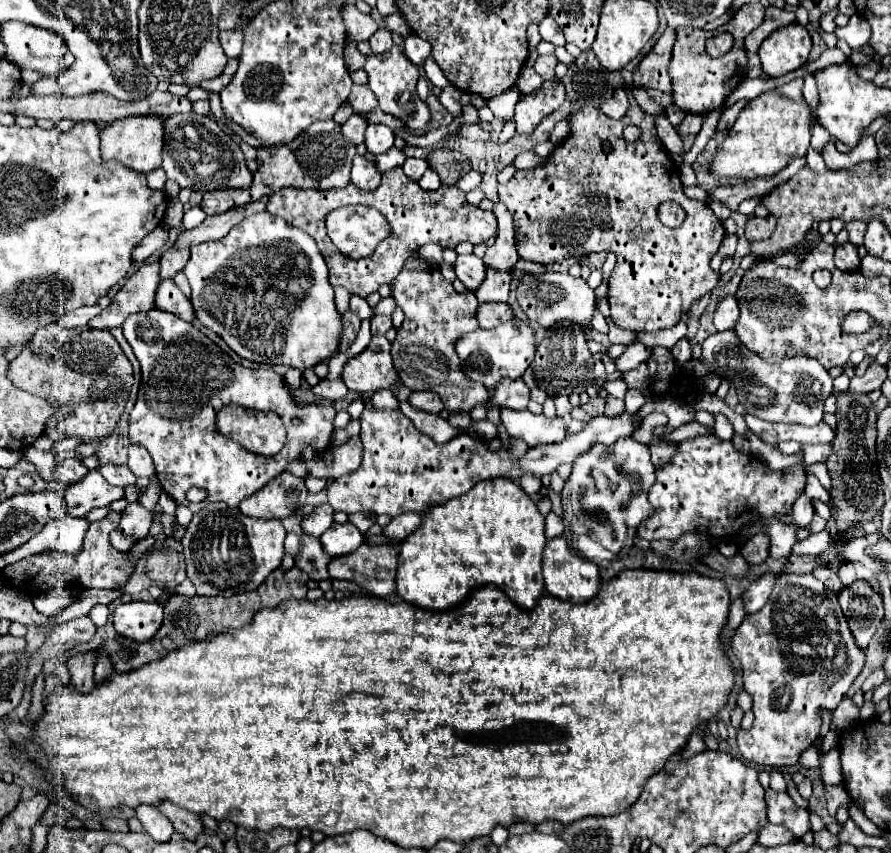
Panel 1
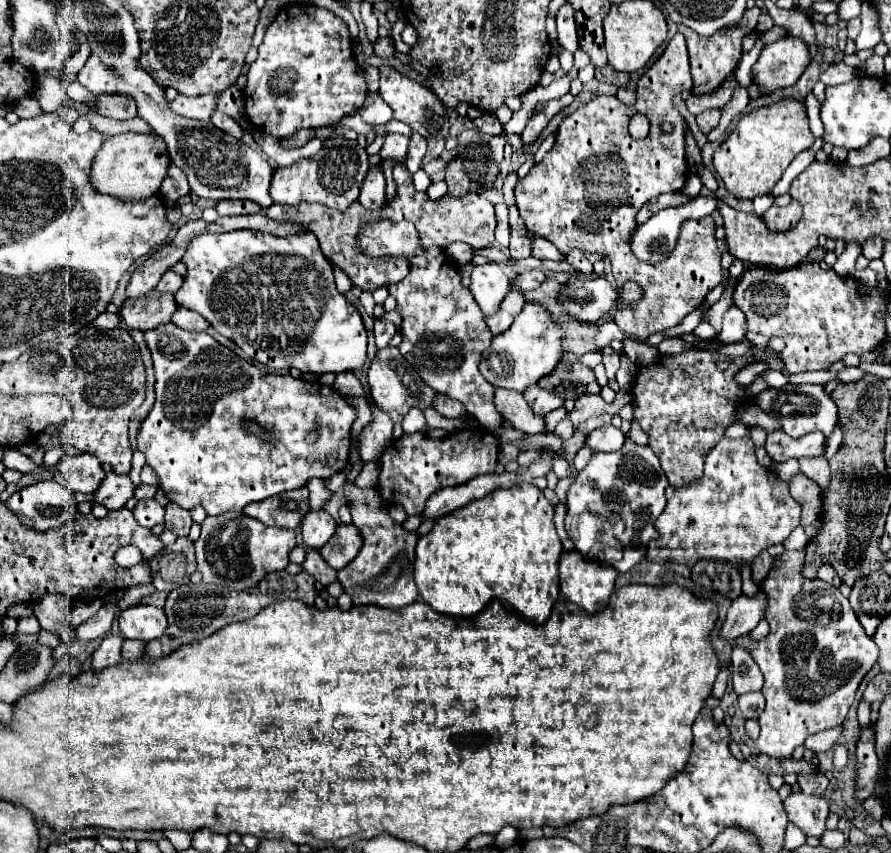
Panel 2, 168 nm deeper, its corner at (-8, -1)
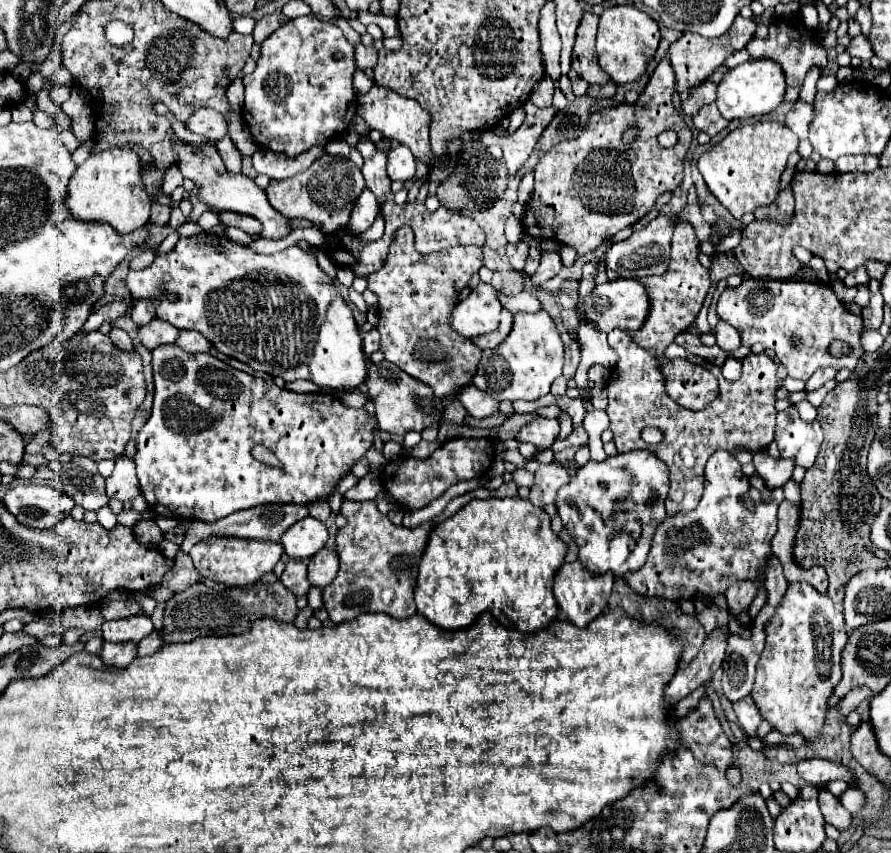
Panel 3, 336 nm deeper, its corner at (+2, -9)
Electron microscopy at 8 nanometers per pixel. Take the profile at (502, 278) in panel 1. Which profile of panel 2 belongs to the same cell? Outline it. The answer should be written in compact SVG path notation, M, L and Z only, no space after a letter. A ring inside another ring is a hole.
M533 269L533 271L527 271L527 273L519 275L519 277L515 277L509 289L511 289L511 291L521 291L521 293L525 293L525 291L537 289L543 281L545 281L543 269Z

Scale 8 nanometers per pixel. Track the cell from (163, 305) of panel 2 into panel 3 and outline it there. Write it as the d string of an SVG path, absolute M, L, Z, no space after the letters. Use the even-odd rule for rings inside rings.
M153 319L151 325L145 325L139 329L139 339L147 349L155 349L167 343L175 343L179 337L179 329L173 325L167 325L167 321Z

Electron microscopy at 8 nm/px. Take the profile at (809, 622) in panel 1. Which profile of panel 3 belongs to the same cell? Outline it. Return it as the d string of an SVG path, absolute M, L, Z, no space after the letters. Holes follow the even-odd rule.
M789 583L789 589L777 607L771 621L765 625L765 649L761 653L759 665L757 665L757 679L755 679L755 691L751 691L751 697L755 699L761 717L773 725L783 735L799 733L805 739L817 737L821 733L821 725L825 721L827 701L831 697L831 689L839 683L841 677L841 649L847 641L845 621L841 609L833 605L833 601L827 595L821 595L811 585L805 583Z

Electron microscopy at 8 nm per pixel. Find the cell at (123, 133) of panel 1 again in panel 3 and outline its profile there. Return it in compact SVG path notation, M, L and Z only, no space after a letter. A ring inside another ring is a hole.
M129 147L105 149L103 153L91 155L83 165L77 167L69 181L67 209L73 219L107 223L119 235L127 235L143 227L149 217L149 207L151 199L147 197L139 177L139 155Z

